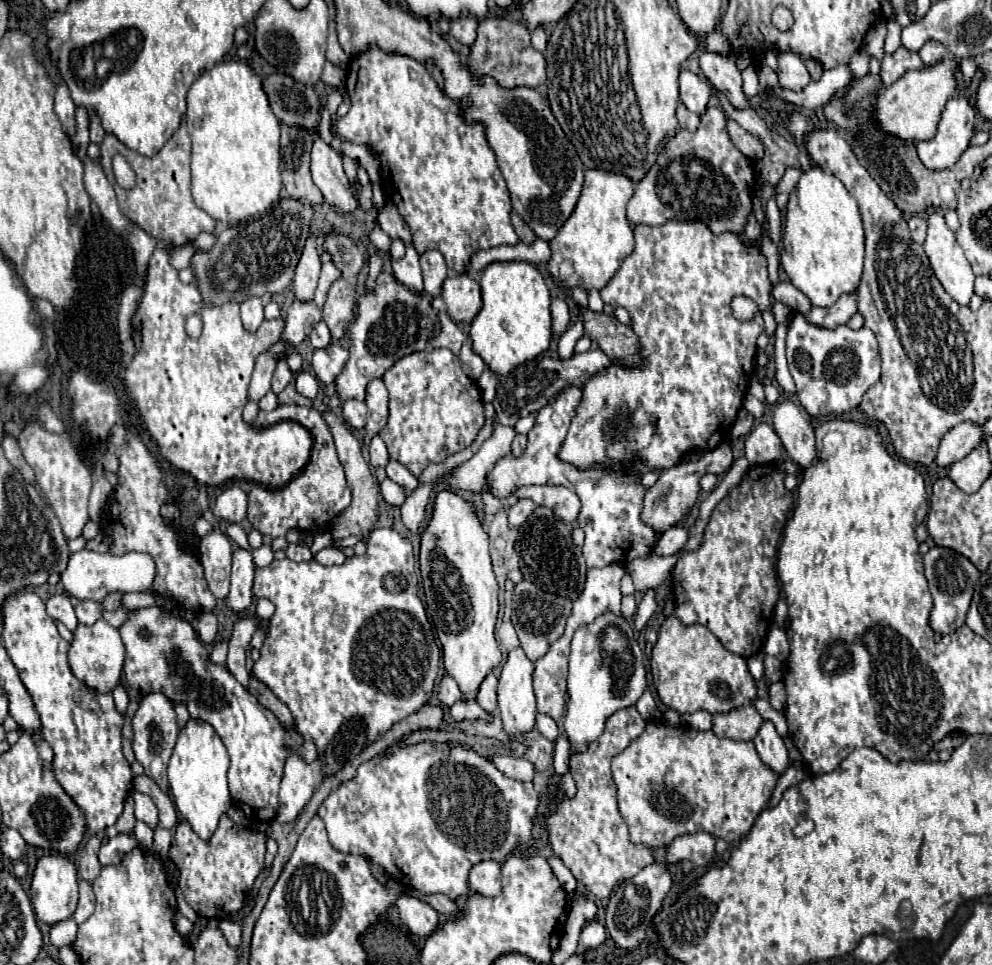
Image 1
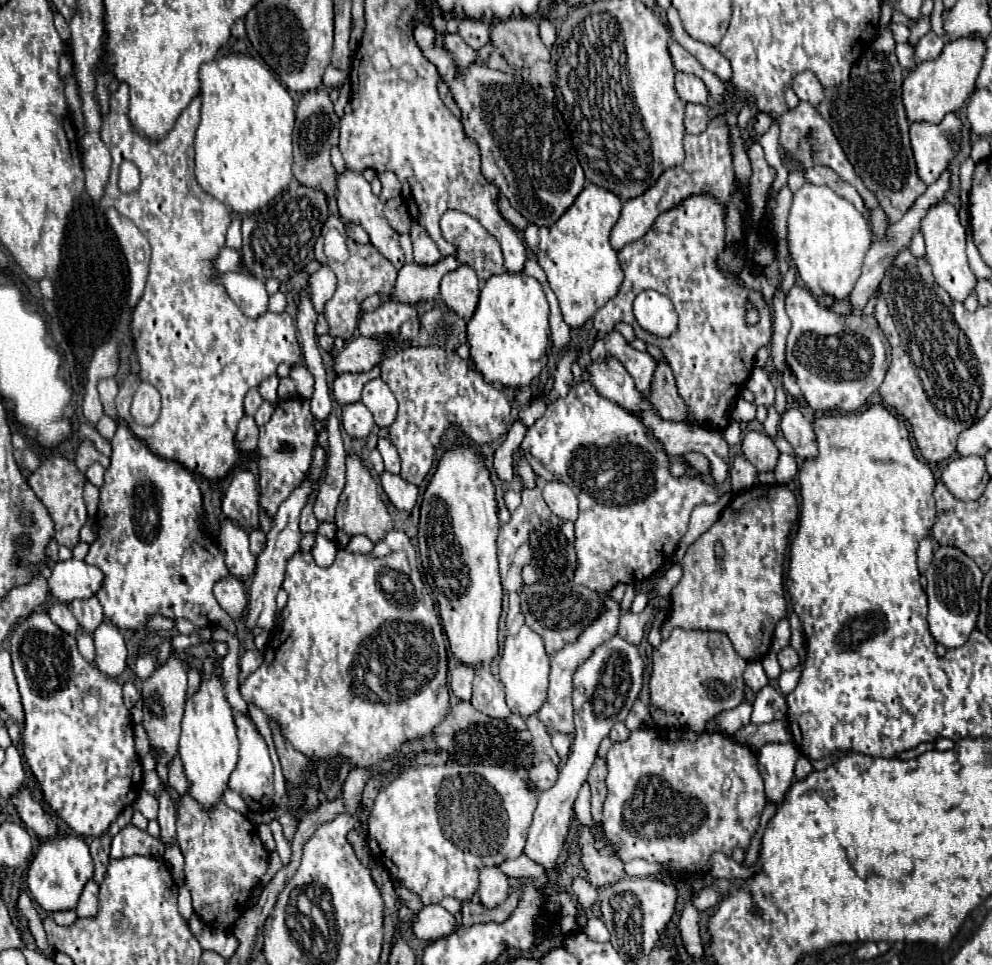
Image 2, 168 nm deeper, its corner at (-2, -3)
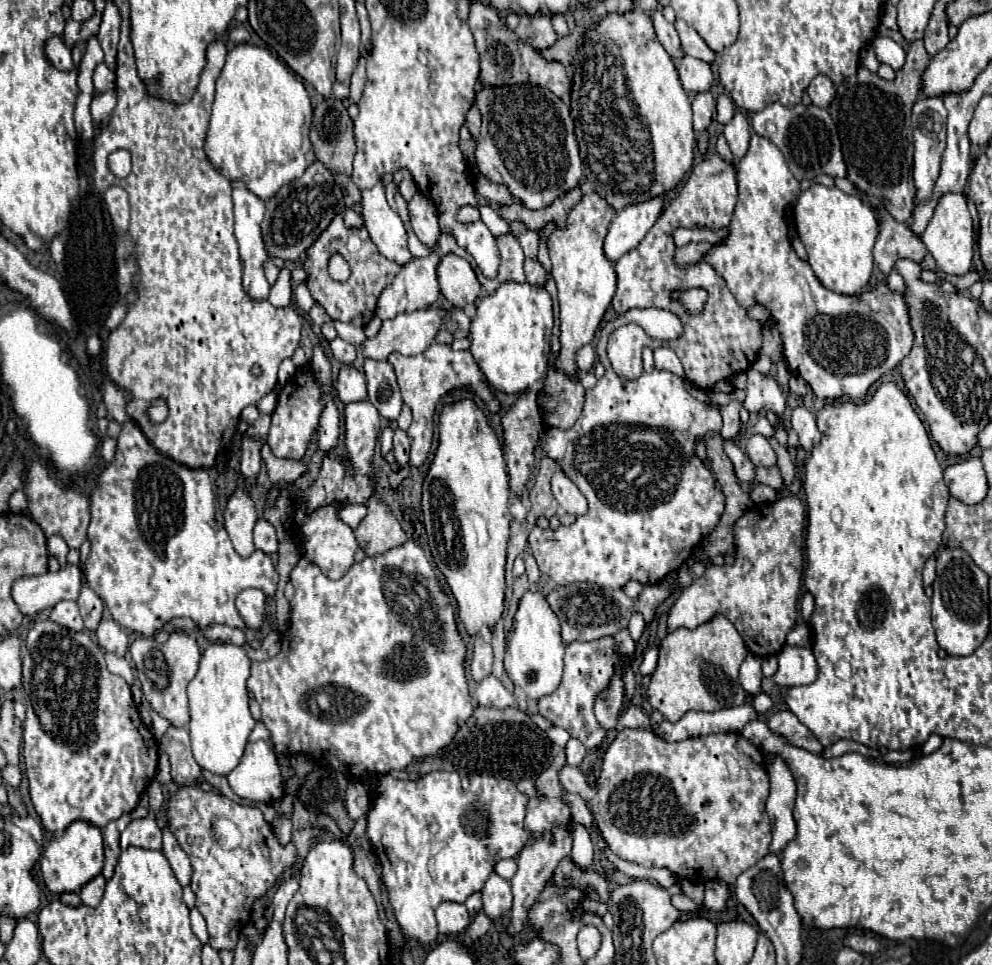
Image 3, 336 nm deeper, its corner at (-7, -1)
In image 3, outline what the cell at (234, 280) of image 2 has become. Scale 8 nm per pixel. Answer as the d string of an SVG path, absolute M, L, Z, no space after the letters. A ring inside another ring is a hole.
M241 180L231 182L233 188L233 202L235 202L235 236L239 242L239 252L241 252L241 260L243 260L243 288L245 292L255 298L255 300L263 300L269 296L269 282L265 278L265 262L267 262L267 250L263 244L263 234L261 234L261 220L263 220L263 212L265 212L265 202L259 200L259 196L255 196Z

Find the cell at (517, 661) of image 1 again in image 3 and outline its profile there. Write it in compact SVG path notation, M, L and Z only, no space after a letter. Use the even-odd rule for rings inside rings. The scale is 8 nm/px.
M525 592L519 600L515 622L507 634L507 654L505 670L515 686L521 686L529 698L539 700L545 694L555 692L563 674L563 654L565 644L561 640L559 618L551 612L543 592Z

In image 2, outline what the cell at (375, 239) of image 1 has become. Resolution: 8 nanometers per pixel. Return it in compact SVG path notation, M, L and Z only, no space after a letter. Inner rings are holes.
M348 224L346 230L348 230L348 236L350 236L354 242L358 242L358 244L370 244L370 238L368 238L366 230L362 230L362 226L358 226L358 224Z

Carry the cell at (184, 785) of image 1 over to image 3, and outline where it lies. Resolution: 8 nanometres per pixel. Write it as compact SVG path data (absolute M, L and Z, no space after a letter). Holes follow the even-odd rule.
M213 642L201 656L199 662L199 672L187 686L189 694L189 708L191 708L191 722L189 722L189 732L191 732L191 746L193 746L193 756L197 764L209 772L215 774L229 774L237 764L239 758L243 756L247 738L255 726L255 720L249 712L249 692L247 692L247 678L249 678L249 668L251 660L247 658L245 650L229 644L229 642Z

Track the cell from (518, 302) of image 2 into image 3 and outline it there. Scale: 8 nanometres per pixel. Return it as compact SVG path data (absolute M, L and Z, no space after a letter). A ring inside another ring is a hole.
M505 282L497 288L495 294L479 300L477 316L471 322L469 350L493 390L499 390L505 394L517 394L535 386L539 380L547 376L547 368L549 368L547 342L551 338L551 330L553 330L553 308L551 308L551 296L545 292L545 288L527 284L527 282L525 284Z

